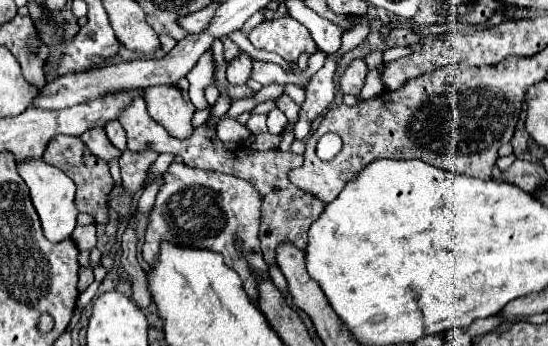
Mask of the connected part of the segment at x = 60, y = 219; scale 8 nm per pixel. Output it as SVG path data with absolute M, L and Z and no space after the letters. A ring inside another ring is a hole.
M25 160L25 164L17 164L17 172L25 180L25 184L31 192L31 200L41 218L45 236L49 236L51 242L61 242L63 238L69 238L73 228L77 226L75 218L79 214L73 204L73 198L75 198L73 180L69 176L65 176L59 168L45 164L45 160Z

